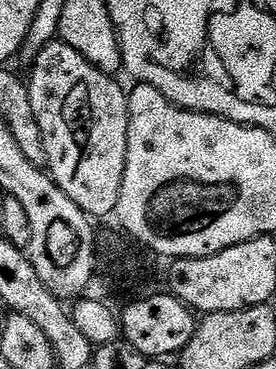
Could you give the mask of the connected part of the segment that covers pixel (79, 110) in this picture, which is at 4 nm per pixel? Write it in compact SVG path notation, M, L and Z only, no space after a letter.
M62 40L51 41L31 62L32 77L27 78L30 103L34 103L34 116L38 118L38 131L42 131L42 143L46 147L47 172L78 203L83 213L93 219L112 217L118 207L122 191L122 179L126 171L128 150L128 93L110 73L98 71L74 47Z

